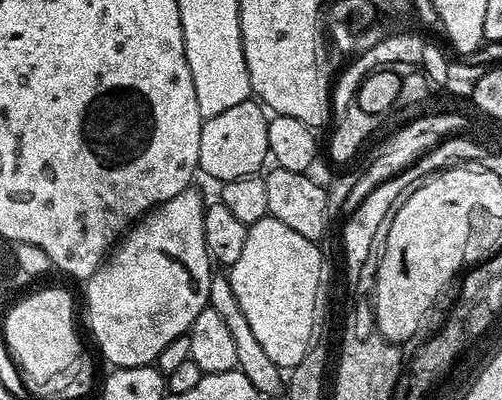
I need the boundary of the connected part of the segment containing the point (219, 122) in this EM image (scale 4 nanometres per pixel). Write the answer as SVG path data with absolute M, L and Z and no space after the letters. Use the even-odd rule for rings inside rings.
M252 97L223 113L207 116L202 125L202 137L198 141L199 170L220 183L257 174L261 170L259 167L270 159L268 121L265 108Z

